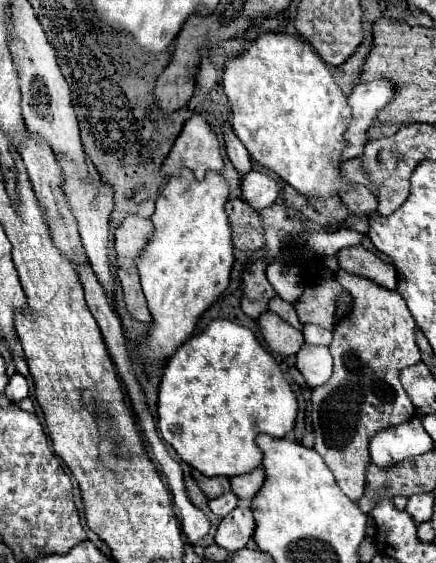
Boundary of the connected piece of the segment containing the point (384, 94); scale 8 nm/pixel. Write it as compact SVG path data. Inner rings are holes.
M371 81L371 83L361 83L353 89L349 95L349 105L353 109L353 119L351 125L345 131L345 151L341 153L341 159L355 159L363 153L363 145L369 141L367 139L367 129L375 123L377 111L383 109L391 97L393 97L395 87L389 85L389 81Z

